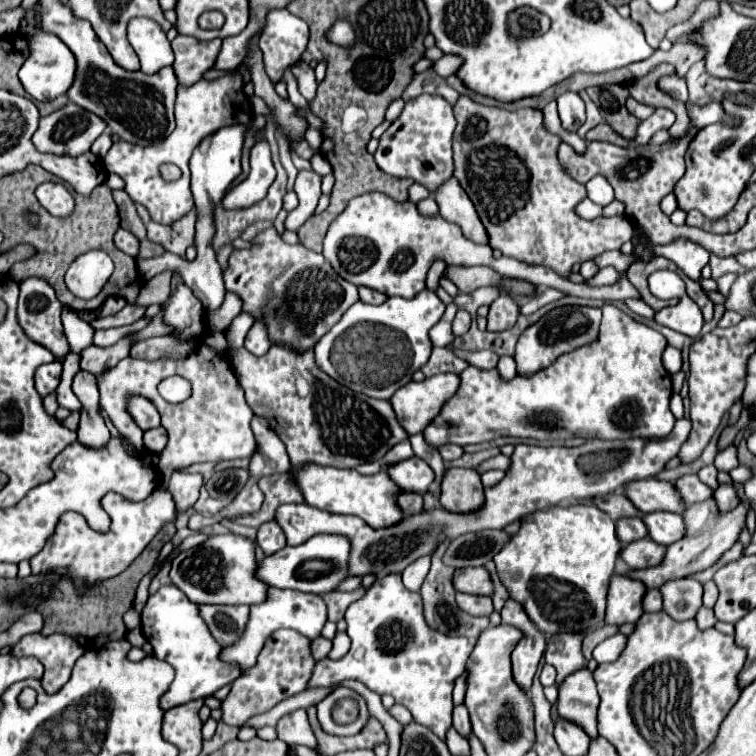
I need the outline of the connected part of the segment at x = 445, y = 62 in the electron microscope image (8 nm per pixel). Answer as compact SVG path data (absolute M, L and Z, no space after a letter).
M445 54L445 56L441 56L439 60L435 60L431 68L433 68L437 74L441 74L443 78L447 78L447 76L455 74L455 72L457 72L457 68L459 68L461 64L463 64L463 60L461 60L459 56L453 56L453 54Z

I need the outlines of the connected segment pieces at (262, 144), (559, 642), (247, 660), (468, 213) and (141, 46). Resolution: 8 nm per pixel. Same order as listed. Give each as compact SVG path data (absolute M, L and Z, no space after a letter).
M261 138L251 148L251 172L245 182L233 186L221 200L225 210L243 210L261 202L267 196L269 186L275 180L275 166L271 162L269 144Z
M551 636L547 640L547 650L545 650L545 662L555 666L557 670L557 684L561 684L571 672L585 668L587 660L581 654L581 642L585 636Z
M269 588L269 596L265 598L265 604L253 604L249 612L249 624L245 626L245 632L241 634L241 640L237 644L231 644L229 648L221 650L221 660L227 664L237 664L243 670L251 668L257 662L257 656L265 644L265 640L279 628L291 628L307 638L317 638L321 634L323 624L327 622L327 608L321 596L305 594L305 592L289 592L279 588Z
M451 176L447 184L437 188L435 192L435 202L439 206L439 214L457 224L463 230L463 236L477 242L477 244L487 244L487 232L475 212L473 202L469 200L467 192L457 184L457 178Z
M135 18L129 22L129 42L141 60L141 72L157 74L161 68L173 64L173 50L165 32L149 18Z

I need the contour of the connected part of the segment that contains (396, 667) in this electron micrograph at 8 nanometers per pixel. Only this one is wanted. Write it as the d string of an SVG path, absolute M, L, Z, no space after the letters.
M399 574L377 578L365 596L347 608L345 622L351 650L341 660L315 662L311 688L335 688L345 680L359 680L377 694L391 694L419 724L445 740L451 726L453 682L465 672L473 644L431 630L423 618L419 592L409 592Z

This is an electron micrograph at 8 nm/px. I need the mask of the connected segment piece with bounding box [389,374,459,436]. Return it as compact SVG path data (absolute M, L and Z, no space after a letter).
M437 374L425 378L423 382L411 380L389 400L393 404L397 422L409 436L423 432L425 426L441 412L441 406L457 392L457 386L457 374Z

